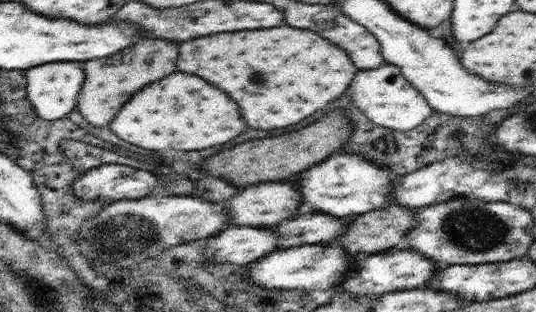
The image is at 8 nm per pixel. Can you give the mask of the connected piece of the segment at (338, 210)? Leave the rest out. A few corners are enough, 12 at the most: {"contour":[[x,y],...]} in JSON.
{"contour":[[338,148],[300,172],[303,209],[347,219],[384,208],[387,167]]}

